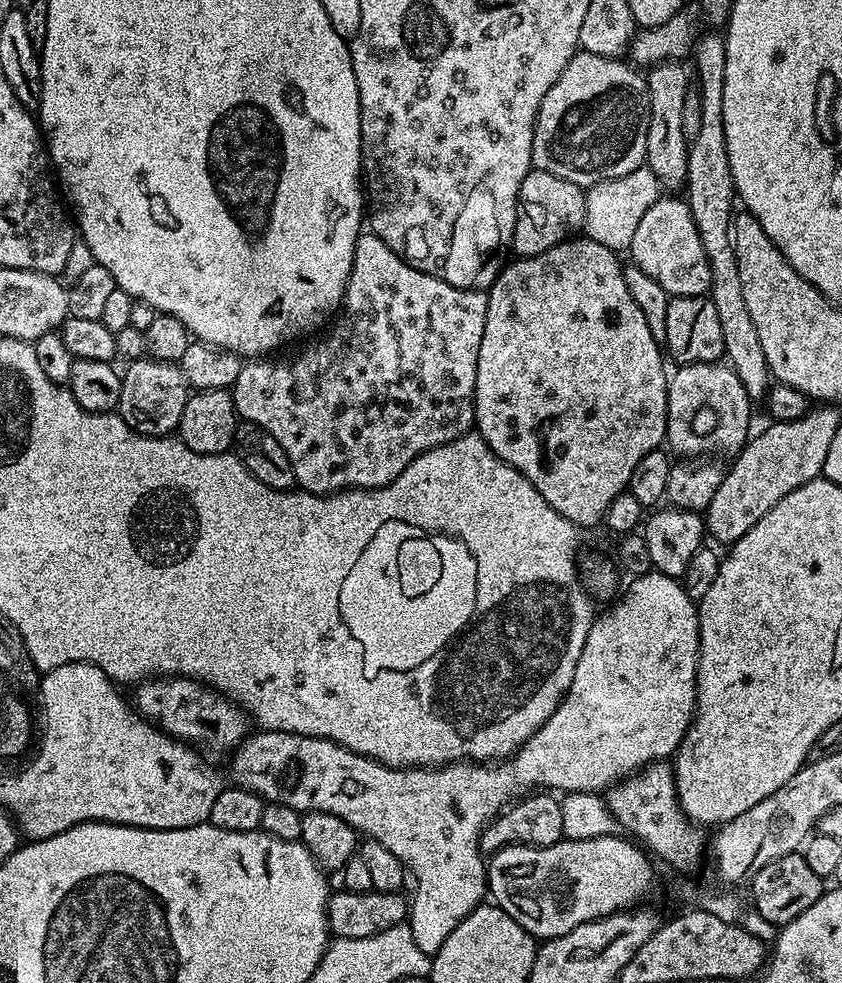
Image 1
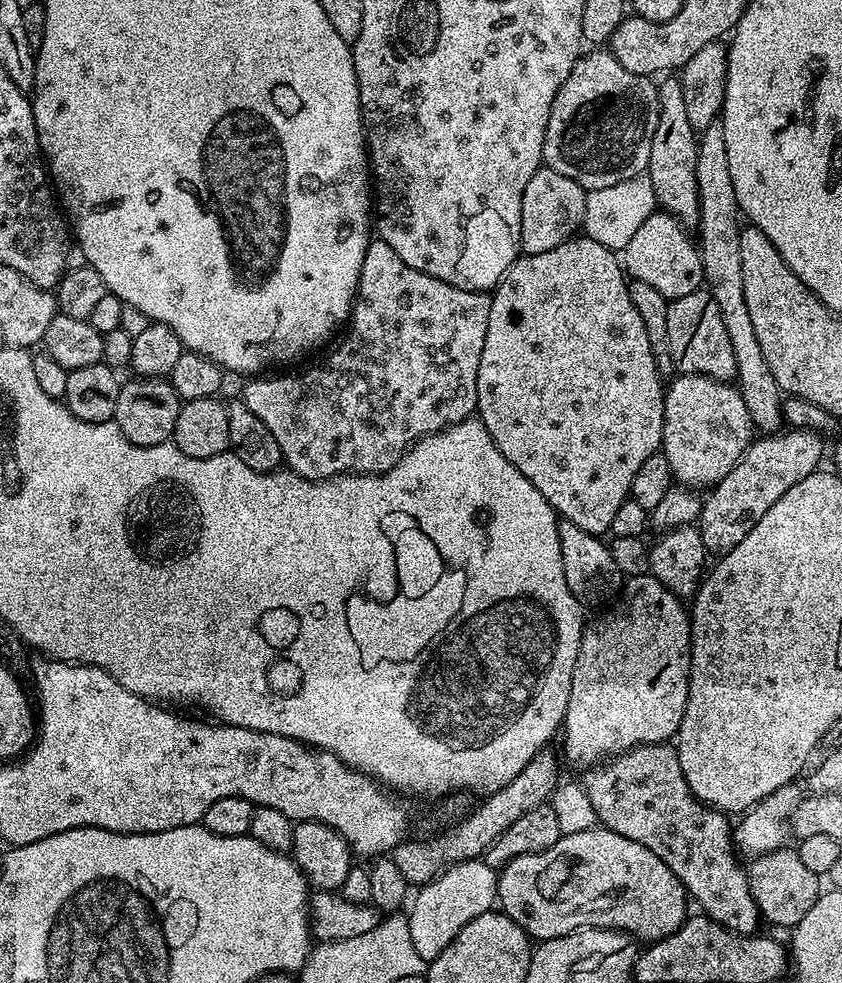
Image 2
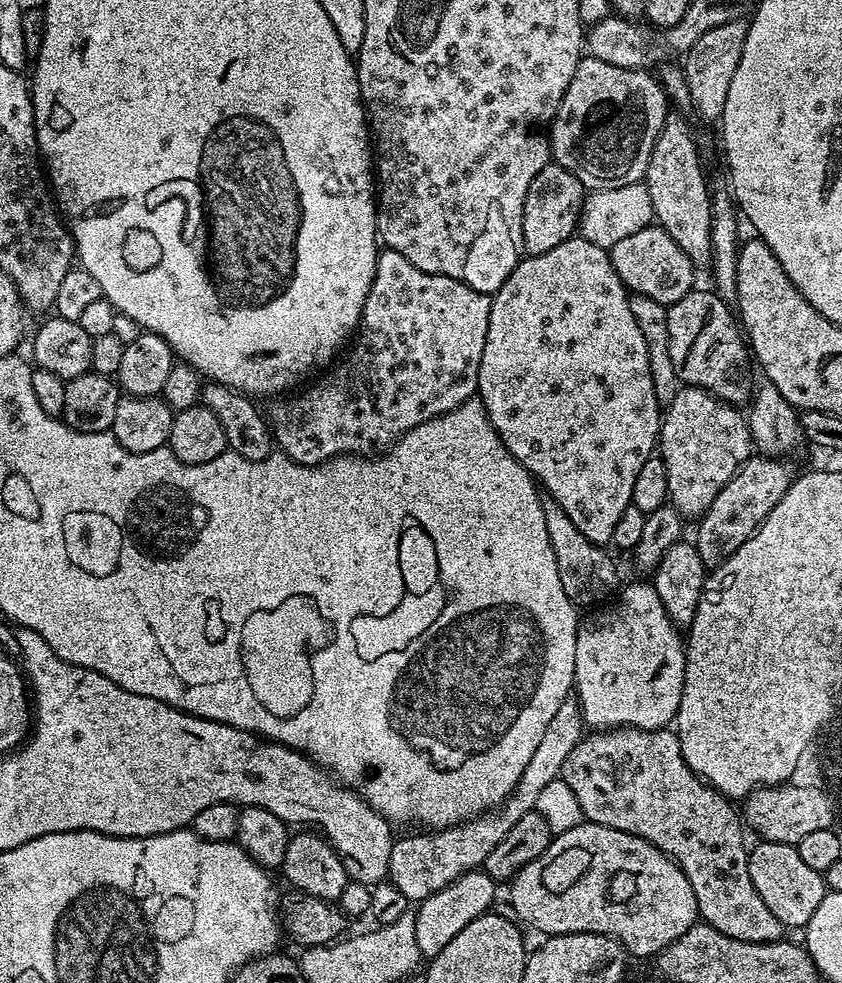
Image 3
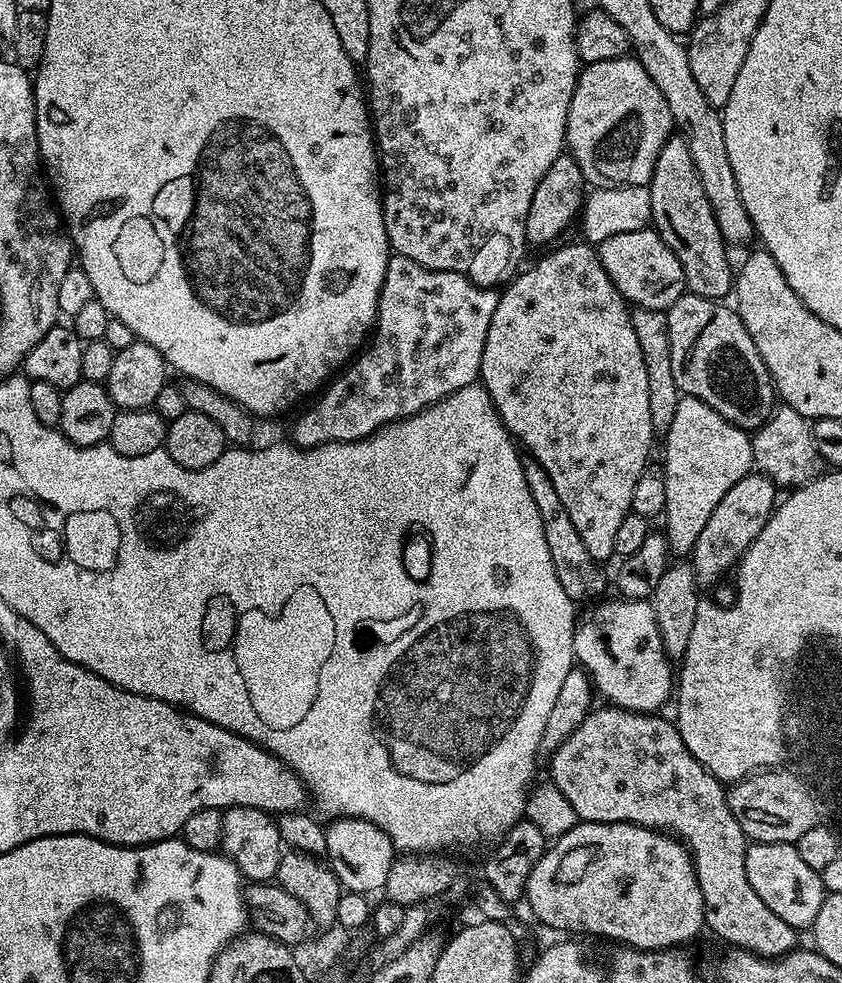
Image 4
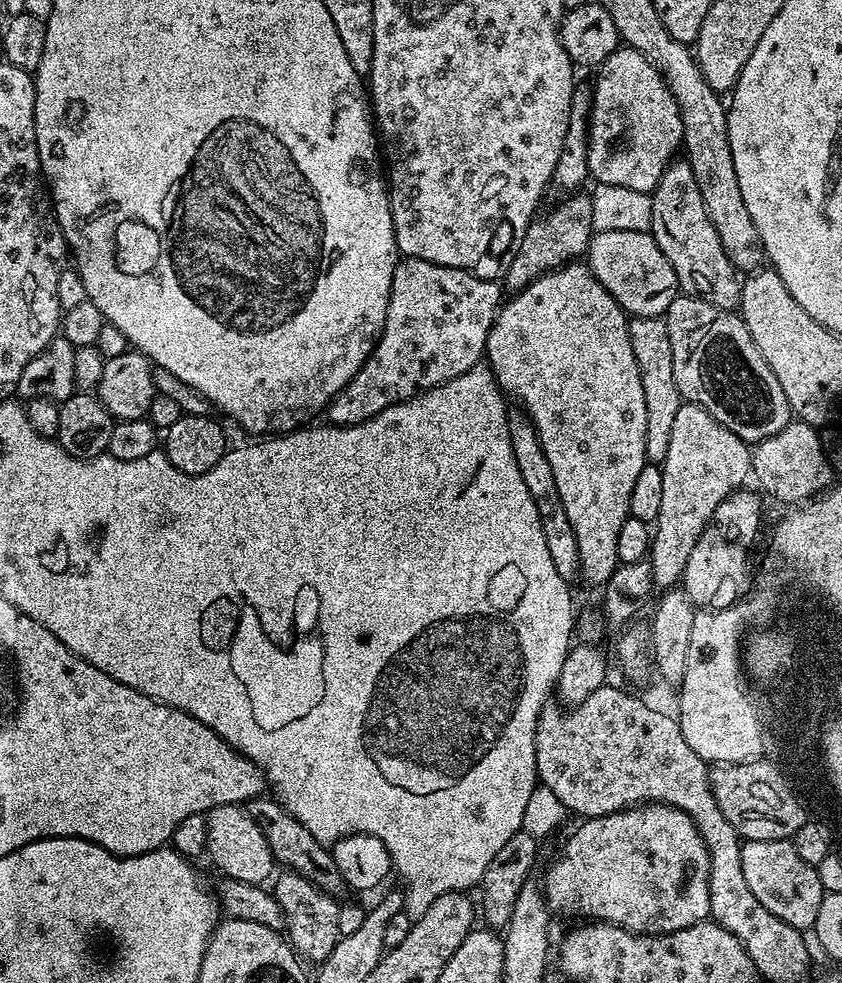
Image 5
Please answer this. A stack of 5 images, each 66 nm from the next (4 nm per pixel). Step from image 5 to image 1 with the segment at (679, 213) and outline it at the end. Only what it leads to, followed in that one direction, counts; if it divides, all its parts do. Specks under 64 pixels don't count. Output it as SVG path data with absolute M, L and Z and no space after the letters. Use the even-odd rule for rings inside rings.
M667 60L665 64L654 64L647 69L648 97L650 98L650 130L646 130L646 166L660 179L665 189L676 188L688 179L688 145L690 138L682 130L682 114L686 106L686 98L690 95L690 72L678 60Z

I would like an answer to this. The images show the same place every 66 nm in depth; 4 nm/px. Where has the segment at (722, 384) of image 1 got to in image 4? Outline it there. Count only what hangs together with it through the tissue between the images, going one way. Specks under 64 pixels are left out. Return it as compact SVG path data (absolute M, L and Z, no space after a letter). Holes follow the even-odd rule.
M681 395L678 410L674 410L674 422L670 422L663 440L666 506L662 523L669 549L684 558L691 553L694 542L698 542L698 534L710 522L718 502L726 498L726 490L753 471L752 438L745 429L722 418L718 410L706 406L706 402L696 396Z

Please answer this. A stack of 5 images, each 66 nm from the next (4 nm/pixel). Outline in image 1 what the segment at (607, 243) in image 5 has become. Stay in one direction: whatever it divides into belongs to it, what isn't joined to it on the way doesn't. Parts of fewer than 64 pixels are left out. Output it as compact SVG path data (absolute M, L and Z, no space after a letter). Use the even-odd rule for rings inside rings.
M661 198L654 202L634 233L630 255L631 261L658 281L669 297L703 296L711 289L710 262L706 258L706 250L702 248L702 238L698 238L687 199Z

